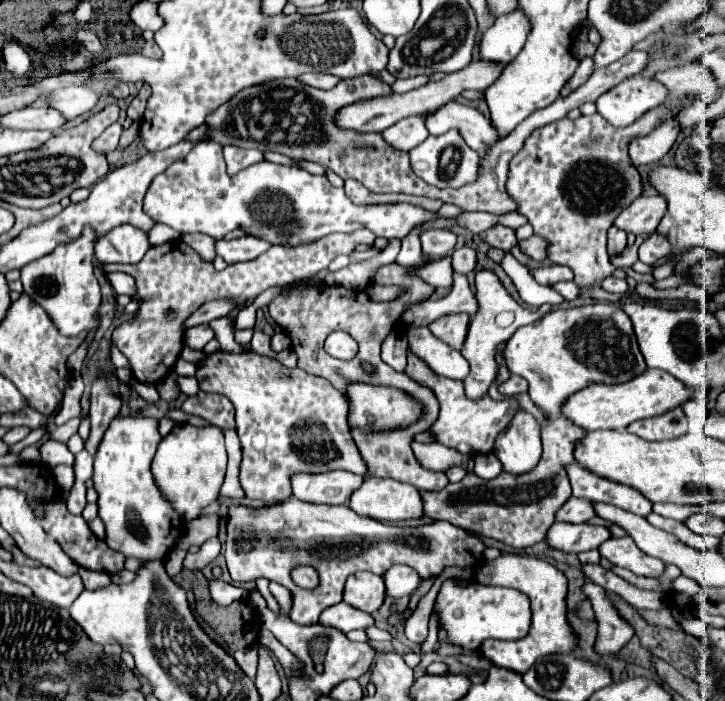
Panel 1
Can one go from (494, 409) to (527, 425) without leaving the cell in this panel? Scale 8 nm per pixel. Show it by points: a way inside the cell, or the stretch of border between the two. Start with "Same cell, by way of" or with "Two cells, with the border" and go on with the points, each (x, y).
Two cells, with the border (493, 451), (497, 436), (508, 428), (516, 413), (522, 409)

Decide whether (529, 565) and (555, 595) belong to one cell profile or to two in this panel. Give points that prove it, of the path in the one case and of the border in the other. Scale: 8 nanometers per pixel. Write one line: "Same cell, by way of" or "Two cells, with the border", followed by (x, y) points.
Same cell, by way of (556, 590)

